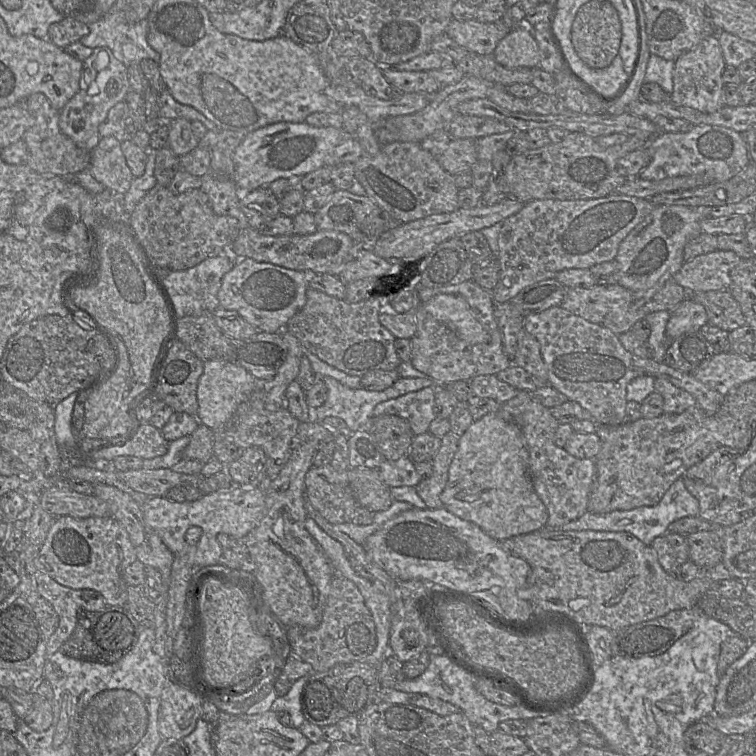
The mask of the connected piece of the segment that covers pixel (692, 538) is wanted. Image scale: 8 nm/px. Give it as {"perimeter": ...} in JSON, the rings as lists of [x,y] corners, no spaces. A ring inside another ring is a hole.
{"perimeter":[[[717,528],[685,535],[690,560],[698,566],[711,568],[722,562],[723,540]]]}

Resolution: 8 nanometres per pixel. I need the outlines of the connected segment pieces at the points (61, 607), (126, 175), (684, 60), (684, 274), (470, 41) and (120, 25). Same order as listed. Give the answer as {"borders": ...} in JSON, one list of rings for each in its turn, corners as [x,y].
{"borders":[[[[36,569],[38,592],[47,600],[59,618],[59,624],[47,643],[47,660],[59,651],[76,627],[79,611],[101,611],[107,605],[103,596],[91,589],[75,590],[60,585],[47,573]]],[[[101,137],[91,152],[89,167],[95,179],[118,197],[125,195],[134,179],[122,152],[121,142],[120,137]]],[[[716,31],[697,46],[675,60],[673,91],[669,100],[676,105],[690,107],[703,113],[713,113],[725,106],[722,74],[726,67]]],[[[717,249],[685,261],[672,280],[686,291],[728,290],[731,272],[740,260],[733,251]]],[[[453,19],[446,28],[445,34],[469,52],[492,55],[499,41],[511,30],[501,22]]],[[[111,10],[98,21],[87,25],[90,32],[79,41],[86,47],[109,48],[114,57],[126,67],[139,64],[144,59],[159,63],[160,55],[147,41],[146,19],[130,24],[123,10]]]]}

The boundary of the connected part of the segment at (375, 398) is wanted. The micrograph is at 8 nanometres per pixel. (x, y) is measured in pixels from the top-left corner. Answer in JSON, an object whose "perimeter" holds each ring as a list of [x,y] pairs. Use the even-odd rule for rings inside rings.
{"perimeter":[[[330,377],[322,378],[327,388],[327,399],[318,408],[309,408],[310,422],[321,423],[326,417],[337,417],[343,420],[351,432],[367,430],[372,419],[375,406],[381,402],[398,398],[410,392],[433,386],[433,381],[427,378],[399,378],[392,386],[383,391],[366,391],[362,388],[351,389]]]}

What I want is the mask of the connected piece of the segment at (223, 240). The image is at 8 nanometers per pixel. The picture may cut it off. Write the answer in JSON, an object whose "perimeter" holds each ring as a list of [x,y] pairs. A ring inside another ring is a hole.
{"perimeter":[[[158,183],[125,220],[134,230],[146,258],[170,270],[192,268],[212,255],[228,251],[241,229],[236,218],[215,214],[200,188],[174,194]]]}

